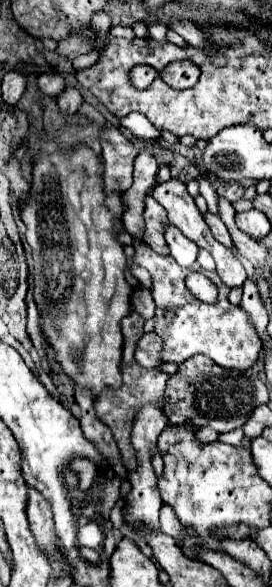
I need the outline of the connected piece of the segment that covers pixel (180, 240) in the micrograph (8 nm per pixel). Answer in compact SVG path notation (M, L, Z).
M170 225L166 229L166 243L170 247L172 257L178 261L180 267L192 267L196 263L198 247L194 245L194 241L190 241L188 237L184 237L174 225Z

